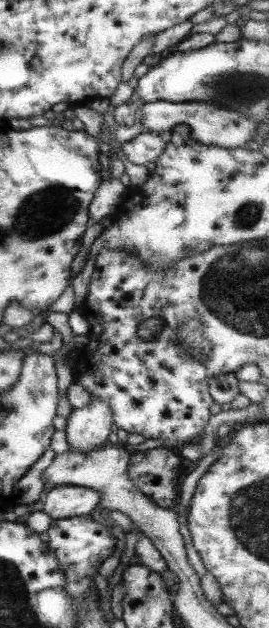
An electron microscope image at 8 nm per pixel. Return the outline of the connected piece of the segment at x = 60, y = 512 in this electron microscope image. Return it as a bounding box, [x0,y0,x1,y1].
[43,486,100,520]

